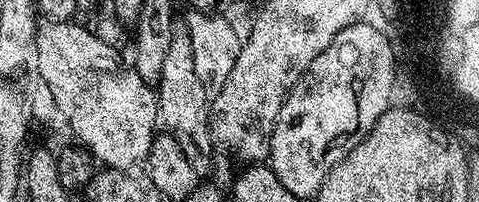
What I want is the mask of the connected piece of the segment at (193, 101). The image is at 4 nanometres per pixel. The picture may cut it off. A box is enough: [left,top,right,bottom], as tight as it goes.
[156,25,216,177]

